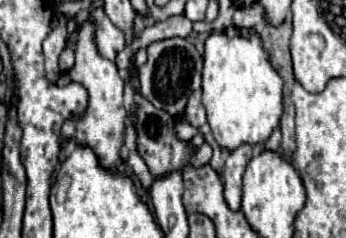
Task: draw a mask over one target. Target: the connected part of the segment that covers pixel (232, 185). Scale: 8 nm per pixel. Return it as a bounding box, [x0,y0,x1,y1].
[223,144,253,210]

